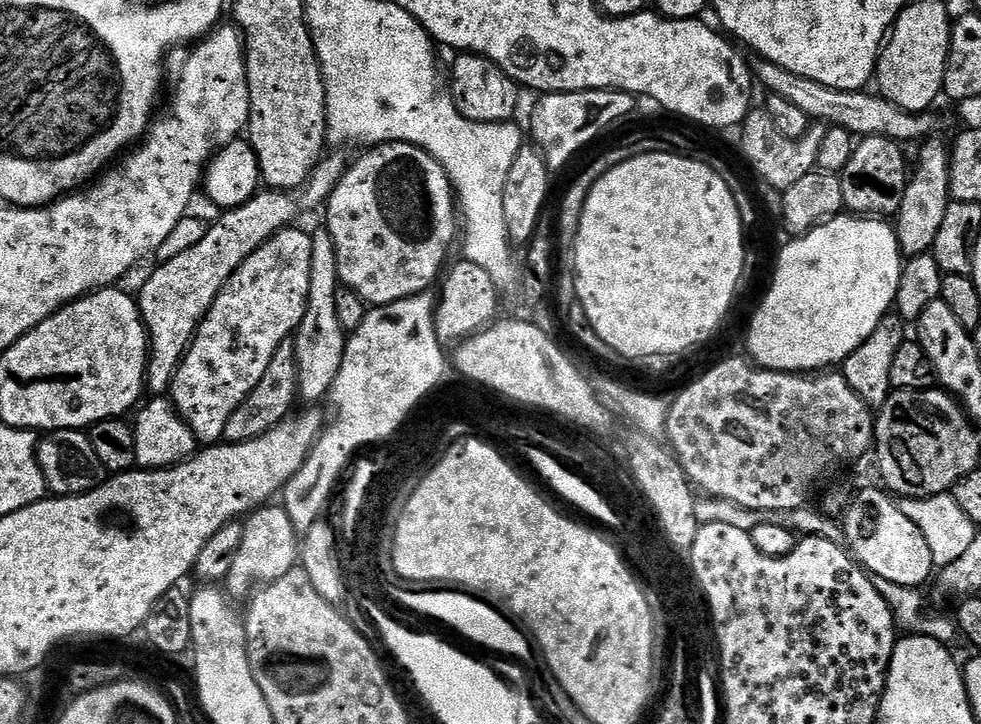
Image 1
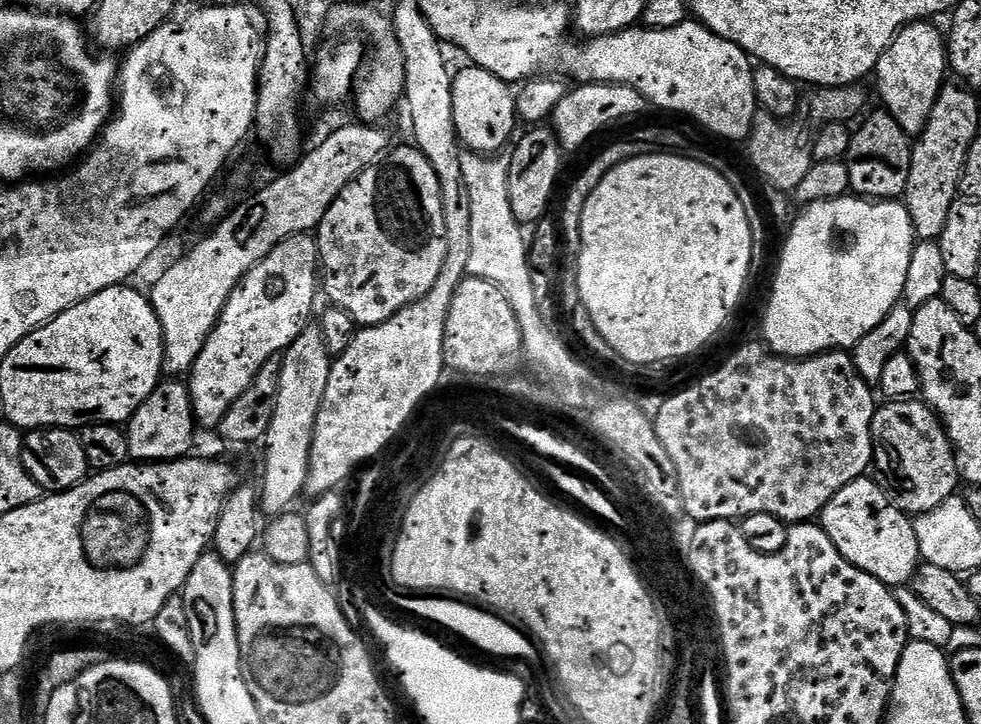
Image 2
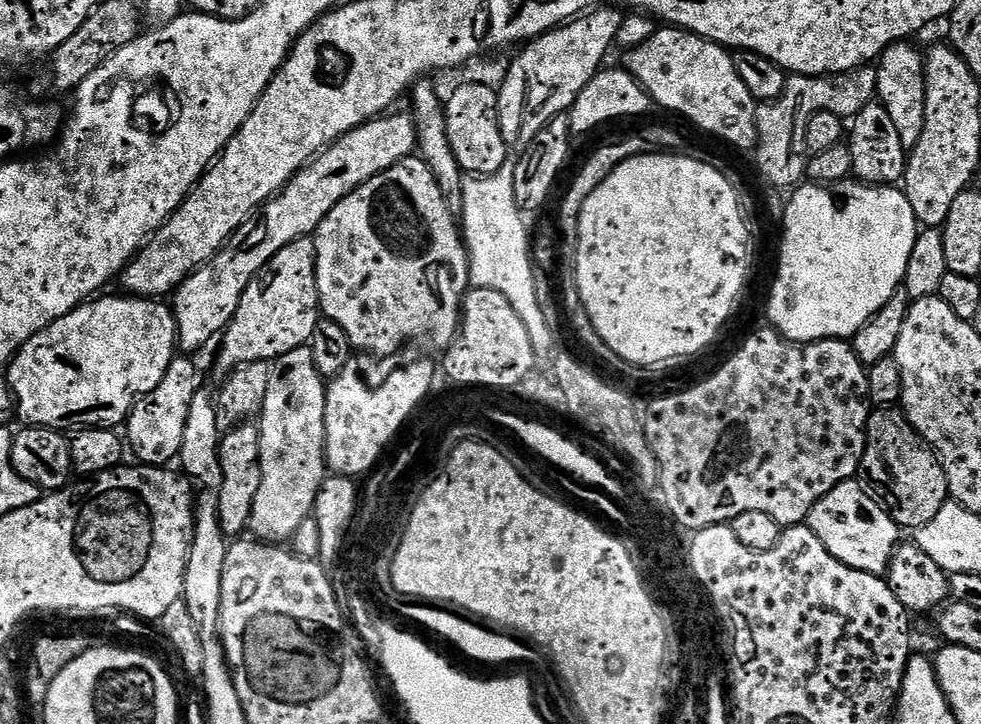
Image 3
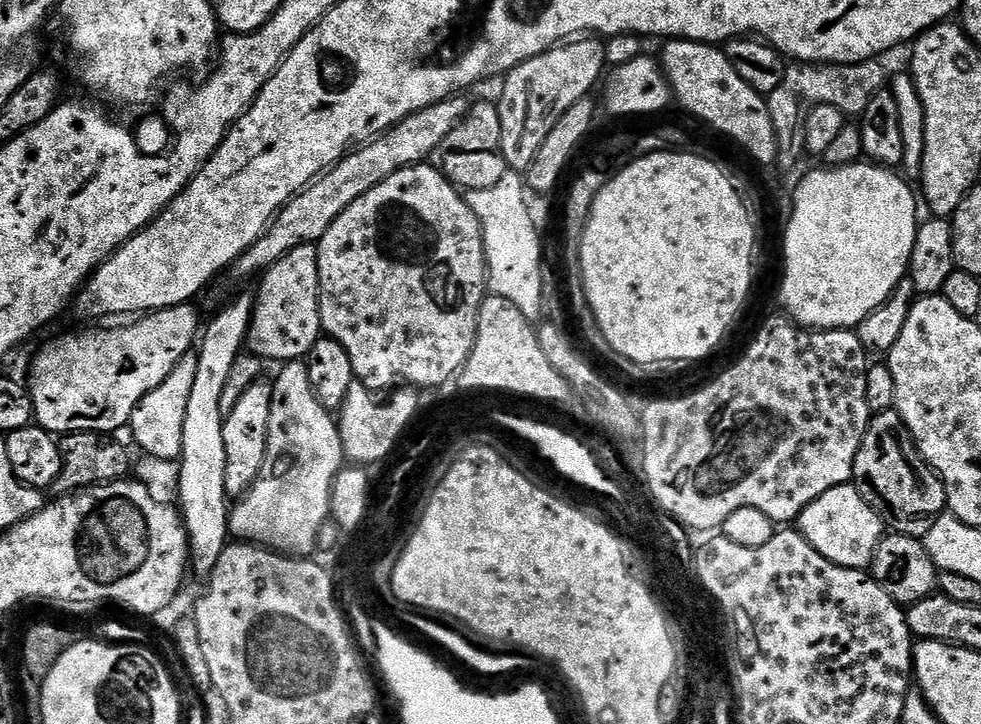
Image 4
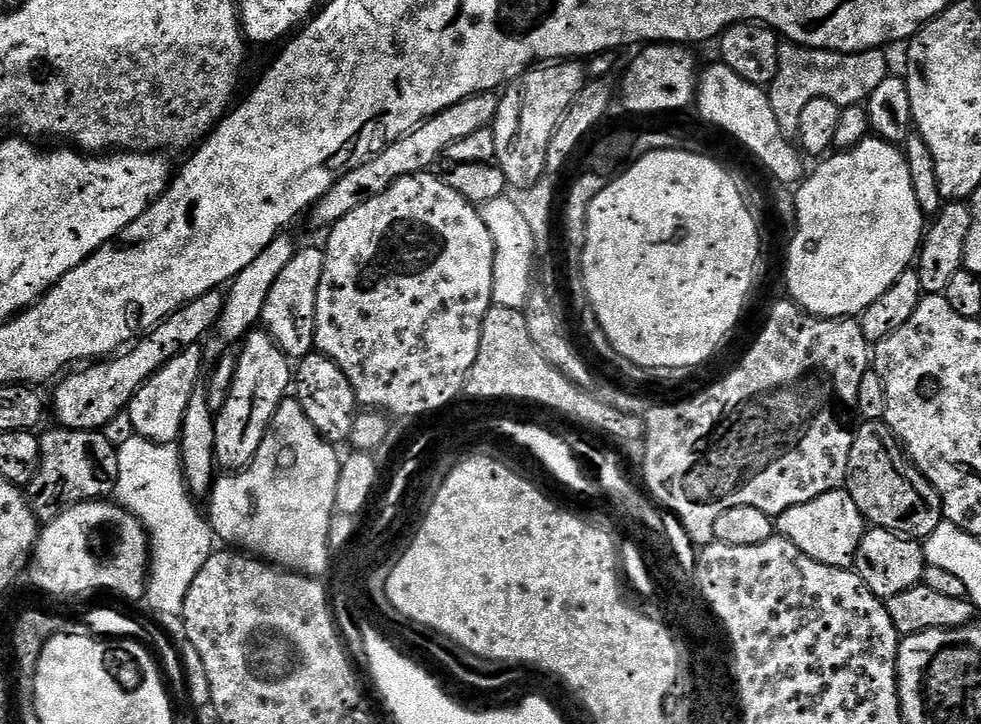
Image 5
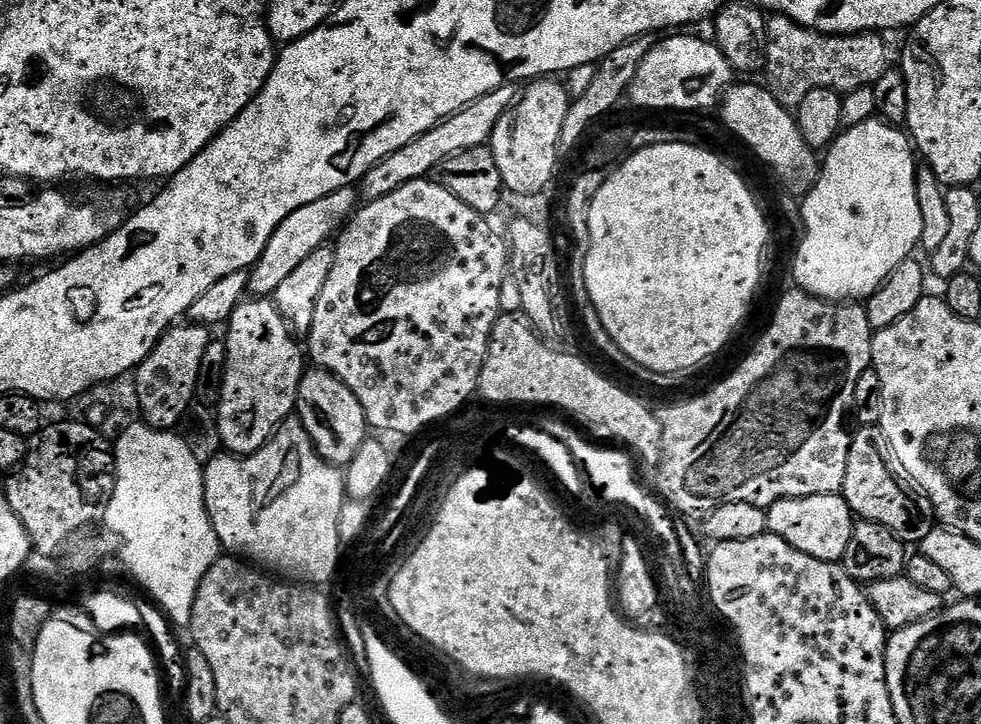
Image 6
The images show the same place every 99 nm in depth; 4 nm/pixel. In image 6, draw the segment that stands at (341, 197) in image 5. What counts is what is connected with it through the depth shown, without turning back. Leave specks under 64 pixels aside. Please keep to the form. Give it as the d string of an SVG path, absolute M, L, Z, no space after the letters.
M504 84L498 90L486 94L475 100L473 104L468 104L462 110L458 110L453 116L441 120L430 130L426 130L426 134L406 142L406 146L402 146L402 150L394 150L394 154L382 158L382 162L378 162L364 175L362 181L363 199L370 201L386 198L386 194L398 190L398 186L406 186L406 182L431 177L434 166L438 166L438 162L442 162L462 150L485 147L492 139L494 126L498 126L498 118L508 115L517 99L517 85Z

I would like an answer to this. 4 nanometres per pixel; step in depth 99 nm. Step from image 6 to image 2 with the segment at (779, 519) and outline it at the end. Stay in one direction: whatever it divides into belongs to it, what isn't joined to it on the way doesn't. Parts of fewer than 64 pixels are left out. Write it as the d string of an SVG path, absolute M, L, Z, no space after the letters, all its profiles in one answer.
M868 479L855 480L850 486L838 490L820 513L818 523L830 542L838 546L842 558L896 590L911 581L922 563L916 525L913 517L888 501L888 495L875 479Z

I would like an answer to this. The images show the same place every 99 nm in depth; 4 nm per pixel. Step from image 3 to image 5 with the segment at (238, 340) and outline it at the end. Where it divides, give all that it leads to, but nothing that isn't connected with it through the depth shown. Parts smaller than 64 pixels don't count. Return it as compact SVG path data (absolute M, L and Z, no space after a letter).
M301 247L290 258L286 270L278 274L270 294L266 294L266 306L262 317L263 331L272 337L284 355L289 358L307 356L316 343L316 307L318 306L318 286L322 282L325 249Z

